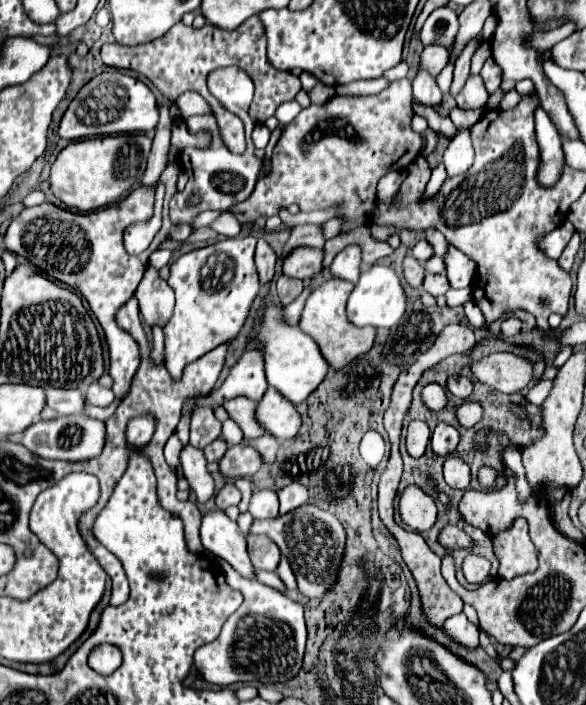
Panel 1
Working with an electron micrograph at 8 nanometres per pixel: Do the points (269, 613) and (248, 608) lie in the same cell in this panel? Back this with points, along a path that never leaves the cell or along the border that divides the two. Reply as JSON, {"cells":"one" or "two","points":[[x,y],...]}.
{"cells":"one","points":[[259,608]]}

